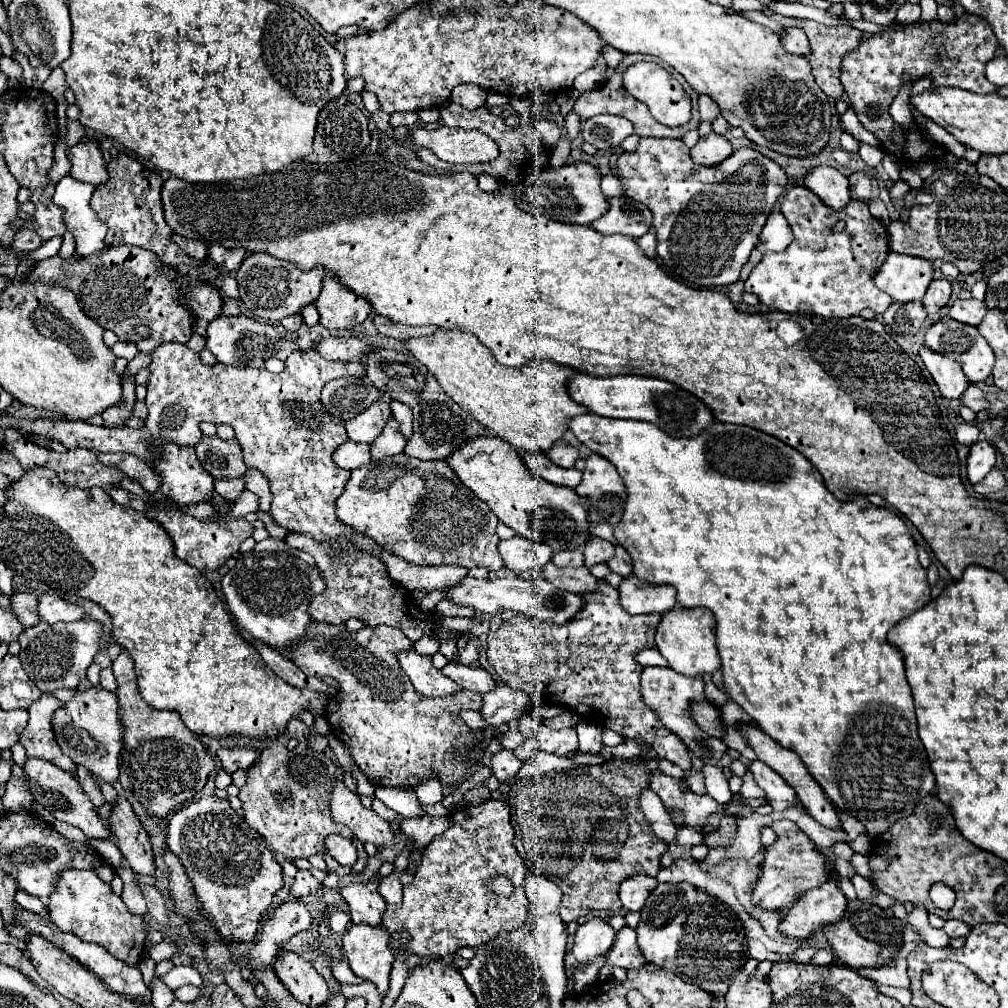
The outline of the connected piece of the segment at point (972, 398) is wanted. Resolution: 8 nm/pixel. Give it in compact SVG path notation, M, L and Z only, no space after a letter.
M970 384L970 386L966 388L966 392L962 394L960 400L962 400L964 406L968 406L968 408L974 410L974 412L980 412L980 410L986 410L986 408L988 408L988 400L986 400L984 392L982 392L976 384Z

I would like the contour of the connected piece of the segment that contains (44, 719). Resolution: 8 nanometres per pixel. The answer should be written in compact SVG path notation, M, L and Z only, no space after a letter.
M42 694L42 698L28 708L30 720L20 736L20 744L26 748L28 758L42 758L66 772L74 772L76 764L72 762L72 758L62 754L52 730L52 716L62 706L64 702L56 700L50 694Z

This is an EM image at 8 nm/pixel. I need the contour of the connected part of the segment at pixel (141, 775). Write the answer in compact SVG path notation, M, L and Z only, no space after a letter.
M122 650L112 662L112 670L118 682L118 706L126 728L124 748L120 754L120 778L118 782L126 792L130 792L142 806L154 816L166 816L172 810L182 808L182 802L194 796L192 786L184 784L206 784L210 772L214 770L214 760L206 752L200 736L188 730L174 710L152 708L138 692L136 670L132 656Z

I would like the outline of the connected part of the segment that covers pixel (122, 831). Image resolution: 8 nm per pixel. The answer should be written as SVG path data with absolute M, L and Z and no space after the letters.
M118 798L118 806L114 806L110 814L110 830L128 866L140 876L152 876L156 872L152 842L126 798Z

